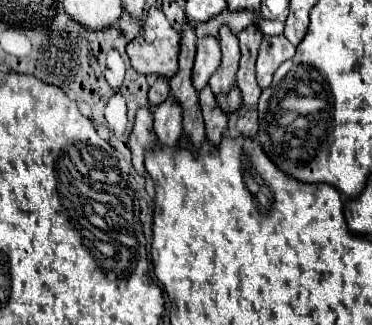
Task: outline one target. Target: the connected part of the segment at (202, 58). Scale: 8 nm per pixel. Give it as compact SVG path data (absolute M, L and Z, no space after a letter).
M213 36L197 40L197 56L193 66L193 86L197 92L201 92L207 86L211 74L219 68L219 62L221 62L219 42Z

